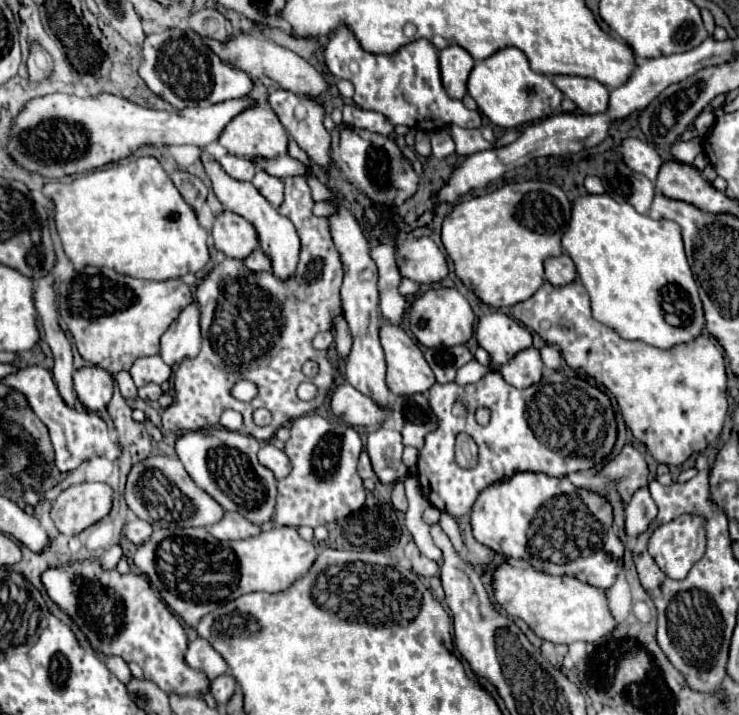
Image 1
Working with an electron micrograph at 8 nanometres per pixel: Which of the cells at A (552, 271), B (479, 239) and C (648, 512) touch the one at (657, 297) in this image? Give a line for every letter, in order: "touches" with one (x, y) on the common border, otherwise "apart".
A: touches (573, 261)
B: touches (568, 227)
C: apart

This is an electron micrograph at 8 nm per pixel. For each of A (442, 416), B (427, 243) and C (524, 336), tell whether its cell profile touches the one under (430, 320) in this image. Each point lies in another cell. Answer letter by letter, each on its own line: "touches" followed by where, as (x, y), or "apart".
A: apart
B: touches (433, 286)
C: touches (474, 324)

